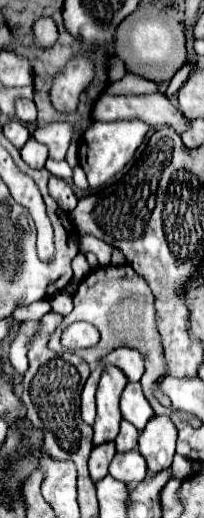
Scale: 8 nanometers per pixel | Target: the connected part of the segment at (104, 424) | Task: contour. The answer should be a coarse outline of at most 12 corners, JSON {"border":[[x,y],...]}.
{"border":[[106,368],[92,424],[94,446],[118,436],[126,376]]}

